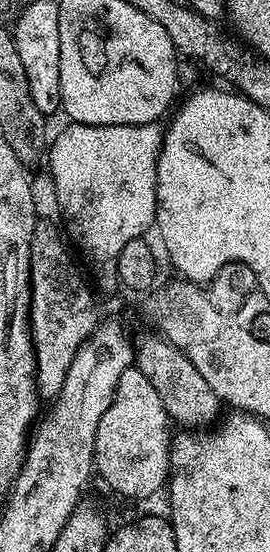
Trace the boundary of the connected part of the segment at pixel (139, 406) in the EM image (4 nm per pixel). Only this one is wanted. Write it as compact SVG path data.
M135 365L127 367L118 381L110 409L106 409L102 421L98 421L98 433L94 437L94 467L108 482L110 490L128 499L148 499L167 484L174 434L168 426L166 405L158 398L158 389L146 381Z

